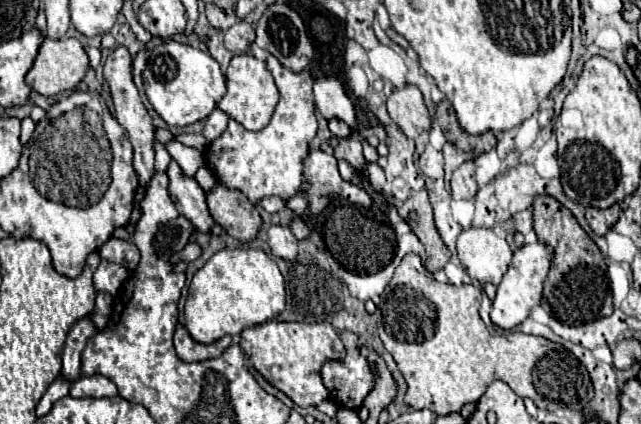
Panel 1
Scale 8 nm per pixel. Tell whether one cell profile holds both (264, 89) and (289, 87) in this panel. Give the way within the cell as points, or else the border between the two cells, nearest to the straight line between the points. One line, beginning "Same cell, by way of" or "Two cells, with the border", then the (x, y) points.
Two cells, with the border (262, 129), (270, 122), (271, 115), (274, 113), (279, 100), (278, 87), (272, 73), (268, 70), (266, 62)

